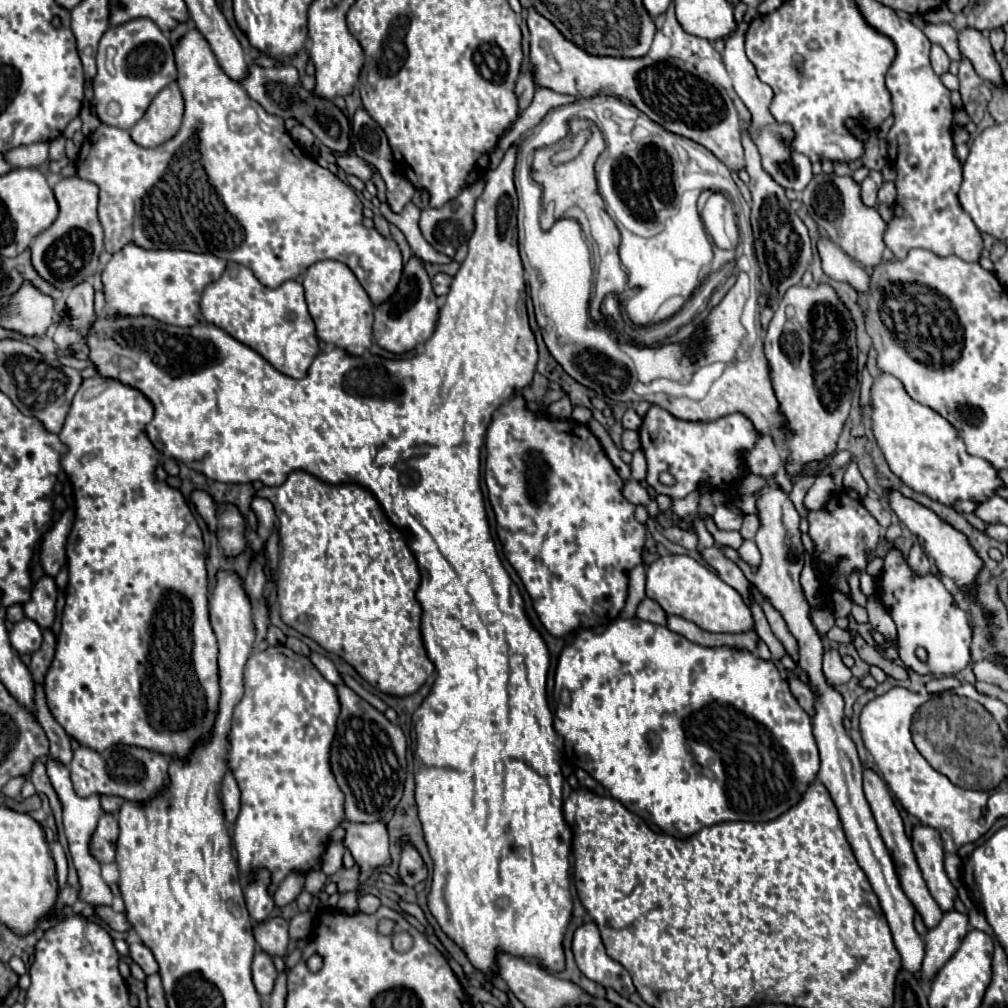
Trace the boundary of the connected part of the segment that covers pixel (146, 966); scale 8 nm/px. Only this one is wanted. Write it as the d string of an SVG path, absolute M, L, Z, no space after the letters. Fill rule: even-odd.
M131 936L129 938L129 950L131 950L131 958L143 968L145 974L155 974L159 970L151 950L137 938L137 936Z

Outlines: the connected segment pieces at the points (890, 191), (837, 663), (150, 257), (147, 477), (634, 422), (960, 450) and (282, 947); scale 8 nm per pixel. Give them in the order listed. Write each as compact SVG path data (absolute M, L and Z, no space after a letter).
M885 182L885 184L879 188L879 202L891 206L891 204L895 202L895 196L897 196L897 192L895 192L895 184L893 184L893 182Z
M833 650L833 660L823 660L823 676L829 686L841 686L851 680L851 670L841 662L837 650Z
M129 242L101 272L105 314L107 316L151 316L171 326L193 326L201 322L199 300L207 284L217 280L225 270L225 260L213 254L187 250L147 250Z
M93 376L83 380L81 388L77 390L71 410L67 414L65 426L59 432L63 444L67 444L69 452L63 456L61 466L67 474L71 474L73 490L75 490L75 522L71 534L67 538L67 558L69 558L69 584L67 584L67 598L65 608L61 614L61 630L57 638L55 658L51 668L45 676L45 694L49 710L53 712L55 720L65 728L67 736L79 740L81 746L93 748L103 752L113 744L129 744L141 746L147 750L161 752L165 756L185 758L193 744L201 738L209 736L217 716L217 700L219 700L219 684L217 684L217 640L209 622L209 588L207 588L207 568L205 568L205 554L203 554L203 534L201 528L185 500L185 496L177 490L159 482L155 478L157 458L159 452L151 444L145 434L145 426L153 418L153 404L147 396L137 392L119 380Z
M630 408L624 414L621 424L625 429L638 431L642 421L642 417L640 417L633 408Z
M881 374L871 390L873 406L873 434L895 476L909 488L953 508L955 500L985 502L1003 486L999 472L983 458L971 456L965 450L959 432L935 410L913 400L903 384L891 376Z
M277 916L277 918L269 918L261 924L257 924L253 928L253 936L257 940L257 944L261 946L263 952L267 952L269 956L287 956L287 946L289 946L289 924Z

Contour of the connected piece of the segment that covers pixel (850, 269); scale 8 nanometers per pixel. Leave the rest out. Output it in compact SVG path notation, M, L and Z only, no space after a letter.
M825 234L817 240L817 252L821 258L821 268L829 278L847 282L857 292L869 292L869 274L845 252L841 252L841 248L837 248Z

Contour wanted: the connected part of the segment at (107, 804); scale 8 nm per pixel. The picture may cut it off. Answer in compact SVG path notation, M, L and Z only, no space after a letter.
M101 796L101 808L105 810L105 812L111 812L111 814L117 814L119 812L119 808L121 808L121 804L123 804L123 798L119 798L119 796Z

